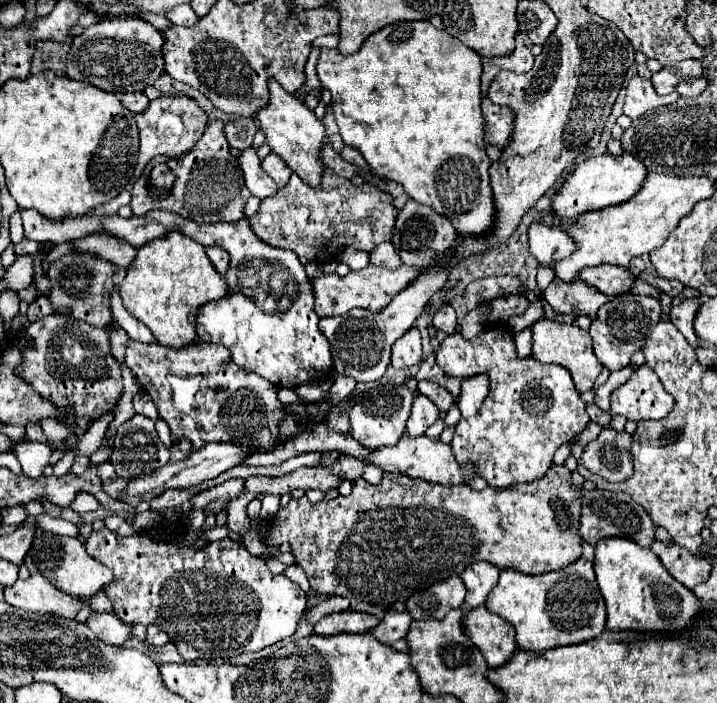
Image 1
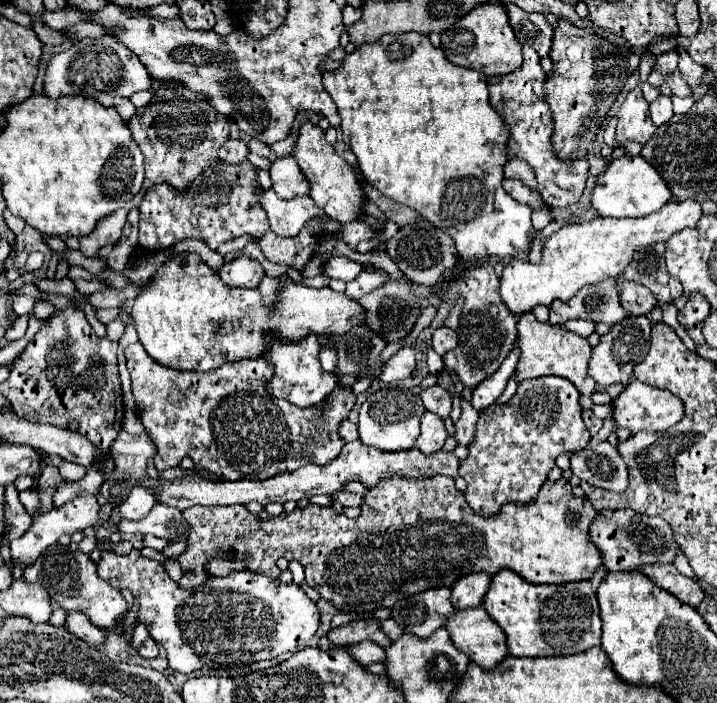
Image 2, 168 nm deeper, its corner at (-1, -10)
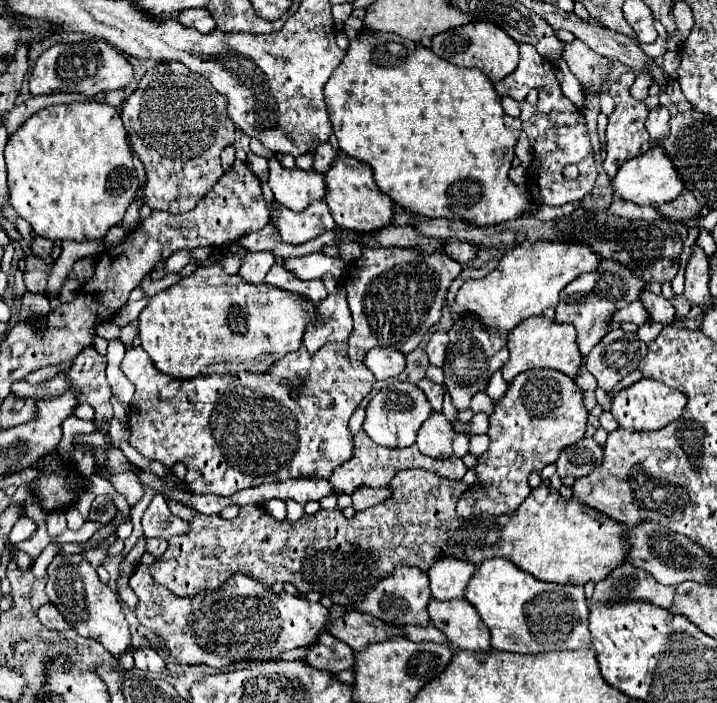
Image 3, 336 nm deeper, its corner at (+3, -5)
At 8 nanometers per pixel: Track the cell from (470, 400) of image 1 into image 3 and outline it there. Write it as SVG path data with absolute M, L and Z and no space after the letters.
M496 371L496 373L490 377L490 383L488 383L486 393L488 393L494 401L502 401L502 397L506 395L506 391L508 391L508 383L502 379L502 373Z

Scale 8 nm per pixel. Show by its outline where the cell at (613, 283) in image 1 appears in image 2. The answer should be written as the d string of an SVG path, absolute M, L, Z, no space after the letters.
M620 280L616 284L616 290L620 294L620 304L632 314L632 316L642 316L648 314L658 302L652 296L652 292L648 288L644 288L642 284L636 282L628 282L628 280Z

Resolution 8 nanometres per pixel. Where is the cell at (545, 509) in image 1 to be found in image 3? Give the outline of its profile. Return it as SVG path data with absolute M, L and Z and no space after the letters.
M400 471L400 475L392 479L390 489L394 493L388 501L356 513L350 521L342 515L342 511L336 509L320 509L316 515L304 515L296 523L276 521L260 505L246 505L240 509L238 517L226 521L220 515L202 515L182 503L170 501L168 505L172 515L188 521L190 529L182 535L168 539L168 549L160 557L156 557L150 573L156 583L168 585L168 589L176 595L196 595L206 589L218 589L230 579L230 575L242 573L268 587L272 587L274 583L292 583L302 595L310 591L312 583L314 591L330 597L338 605L348 605L356 603L356 599L360 599L360 595L368 591L368 583L376 583L376 579L390 575L398 563L408 563L420 567L422 571L428 571L428 567L440 555L454 555L458 559L472 561L474 565L492 557L506 557L540 581L570 585L586 585L588 581L598 583L626 561L628 539L624 527L608 519L608 515L588 505L582 505L576 499L564 499L558 489L550 485L550 481L542 481L540 487L532 489L516 515L504 515L498 519L490 517L488 523L476 519L460 519L456 513L458 483L448 483L446 479L440 479L430 471Z

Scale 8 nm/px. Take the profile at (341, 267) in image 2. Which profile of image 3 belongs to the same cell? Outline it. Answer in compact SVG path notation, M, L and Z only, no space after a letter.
M310 253L306 257L296 259L284 259L282 267L290 273L294 273L298 279L312 281L320 279L324 273L332 273L336 281L340 281L346 273L346 263L338 257L328 257L324 253Z

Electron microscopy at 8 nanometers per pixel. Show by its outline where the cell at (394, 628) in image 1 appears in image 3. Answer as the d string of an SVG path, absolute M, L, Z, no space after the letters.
M322 633L320 639L308 649L306 657L302 657L302 661L320 671L340 673L352 667L354 651L340 639L332 637L330 633Z

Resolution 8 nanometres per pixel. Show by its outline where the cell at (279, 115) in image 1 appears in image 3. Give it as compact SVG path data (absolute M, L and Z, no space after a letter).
M352 157L336 159L324 177L328 185L324 201L328 203L334 215L334 221L342 231L354 231L362 235L362 233L374 233L392 225L394 201L380 191L380 187L374 181L372 169L368 165Z

